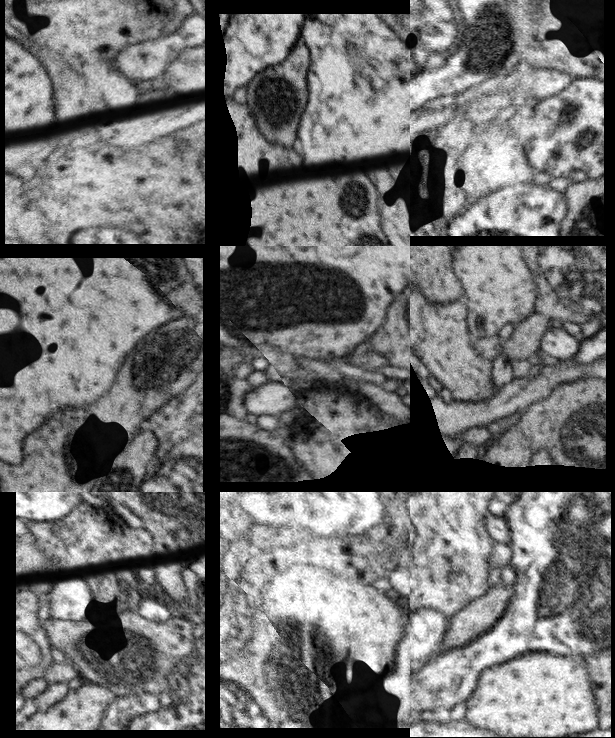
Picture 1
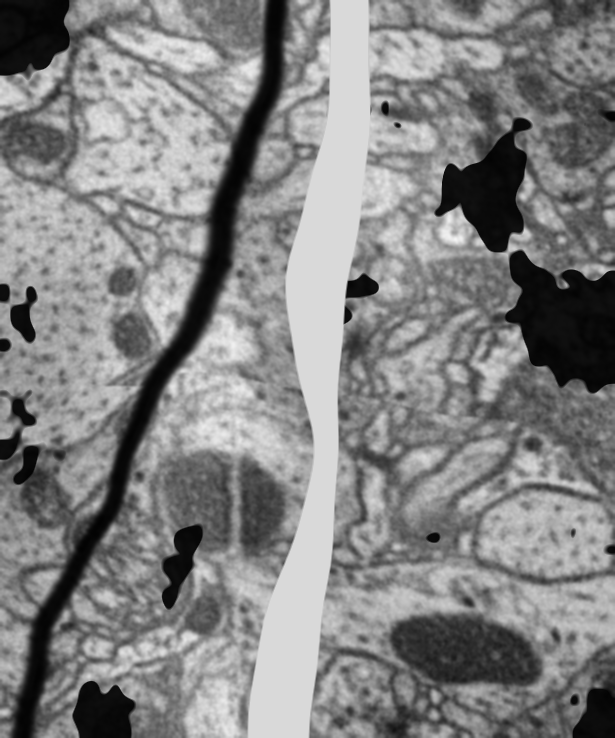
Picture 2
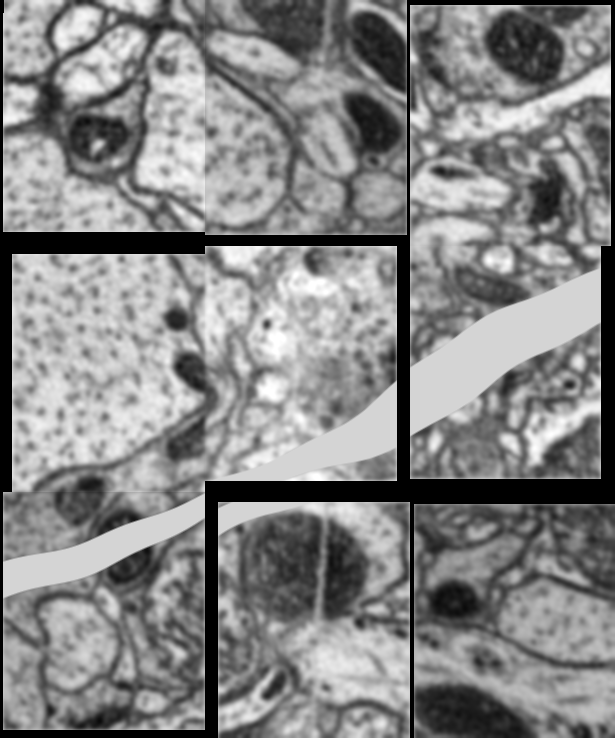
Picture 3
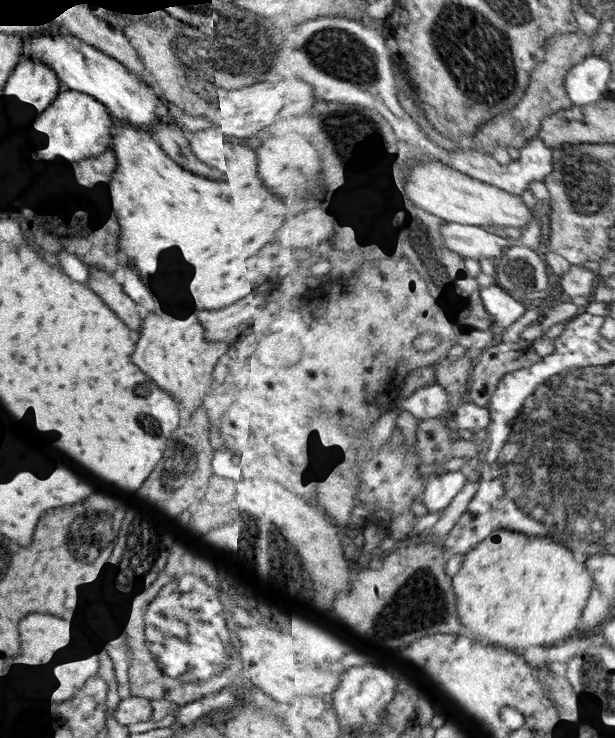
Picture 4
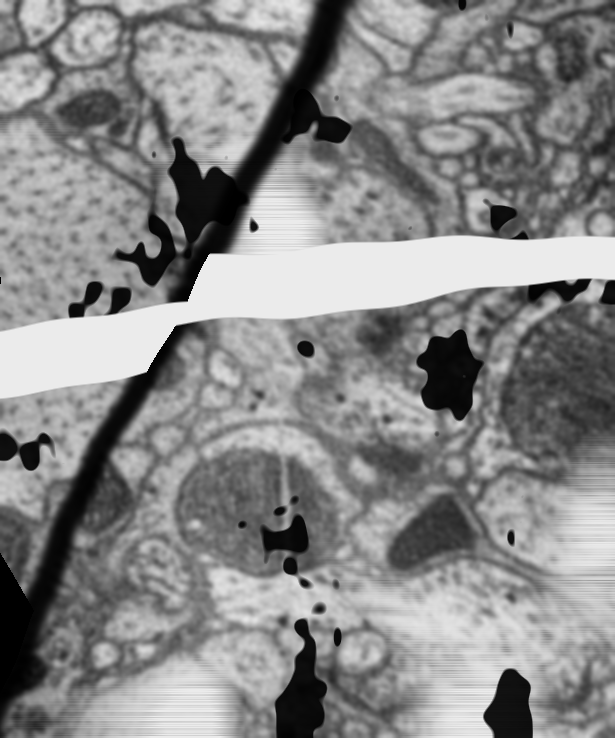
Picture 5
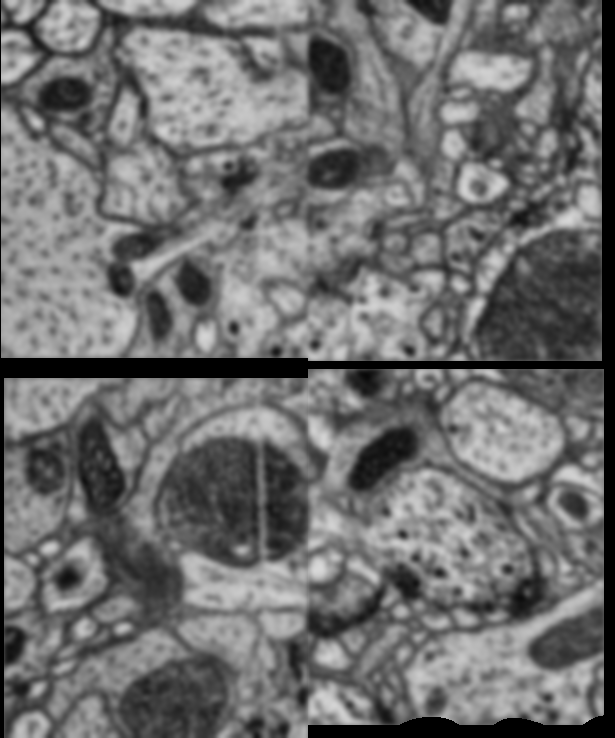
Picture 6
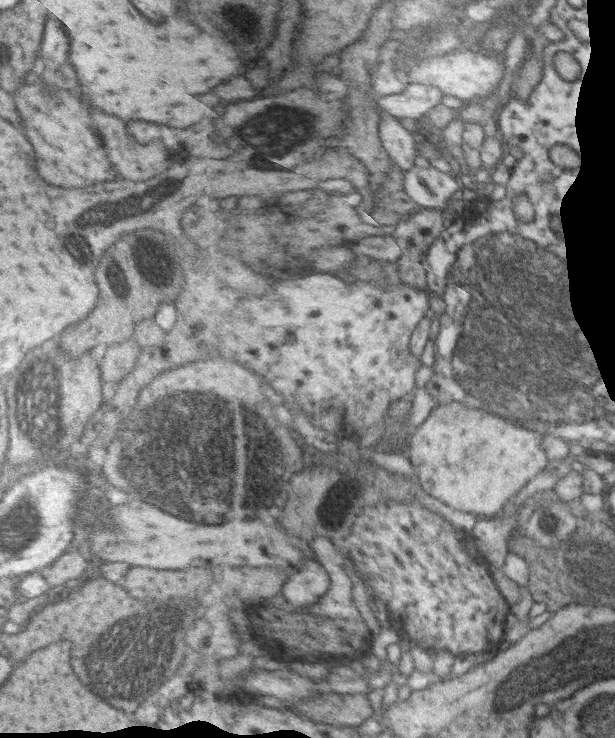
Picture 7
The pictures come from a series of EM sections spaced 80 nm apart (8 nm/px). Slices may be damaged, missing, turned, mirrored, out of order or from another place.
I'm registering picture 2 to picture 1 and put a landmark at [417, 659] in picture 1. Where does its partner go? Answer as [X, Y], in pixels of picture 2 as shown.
[411, 498]

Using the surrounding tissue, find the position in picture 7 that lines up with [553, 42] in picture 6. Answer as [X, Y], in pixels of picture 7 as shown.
[505, 50]

